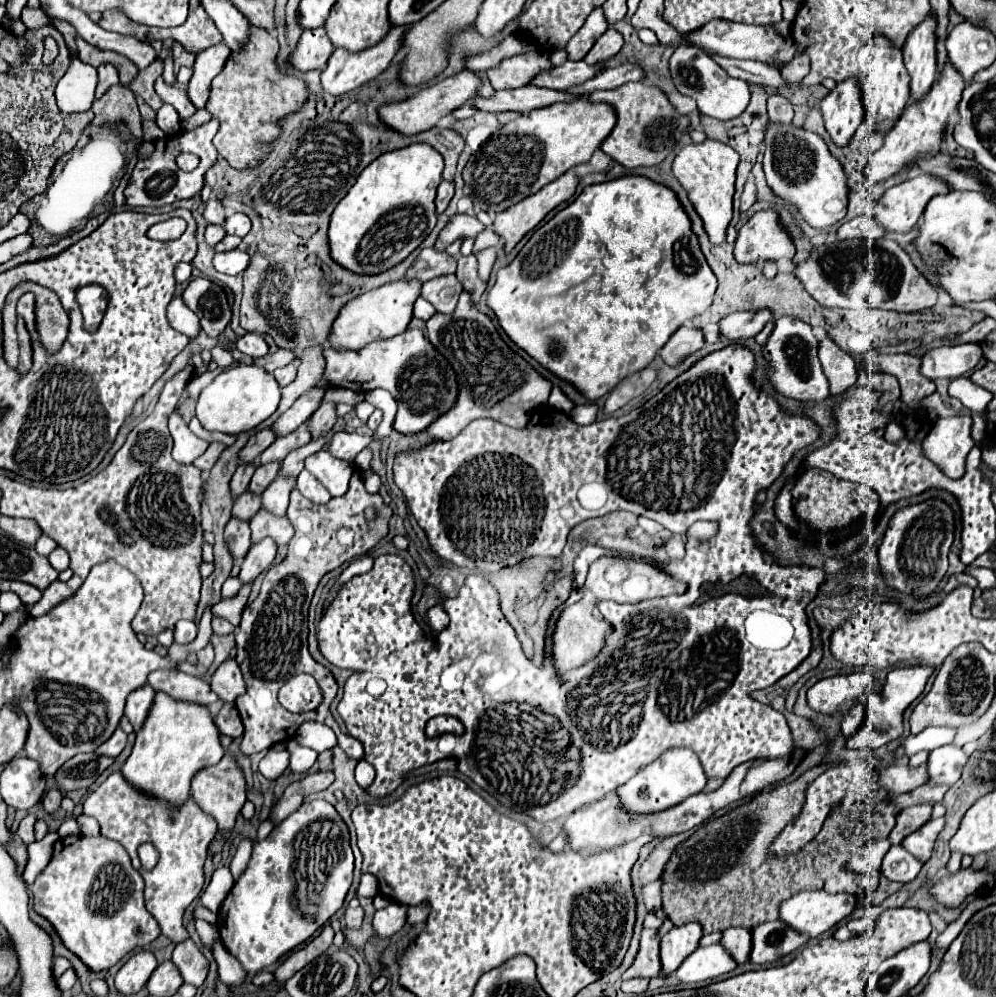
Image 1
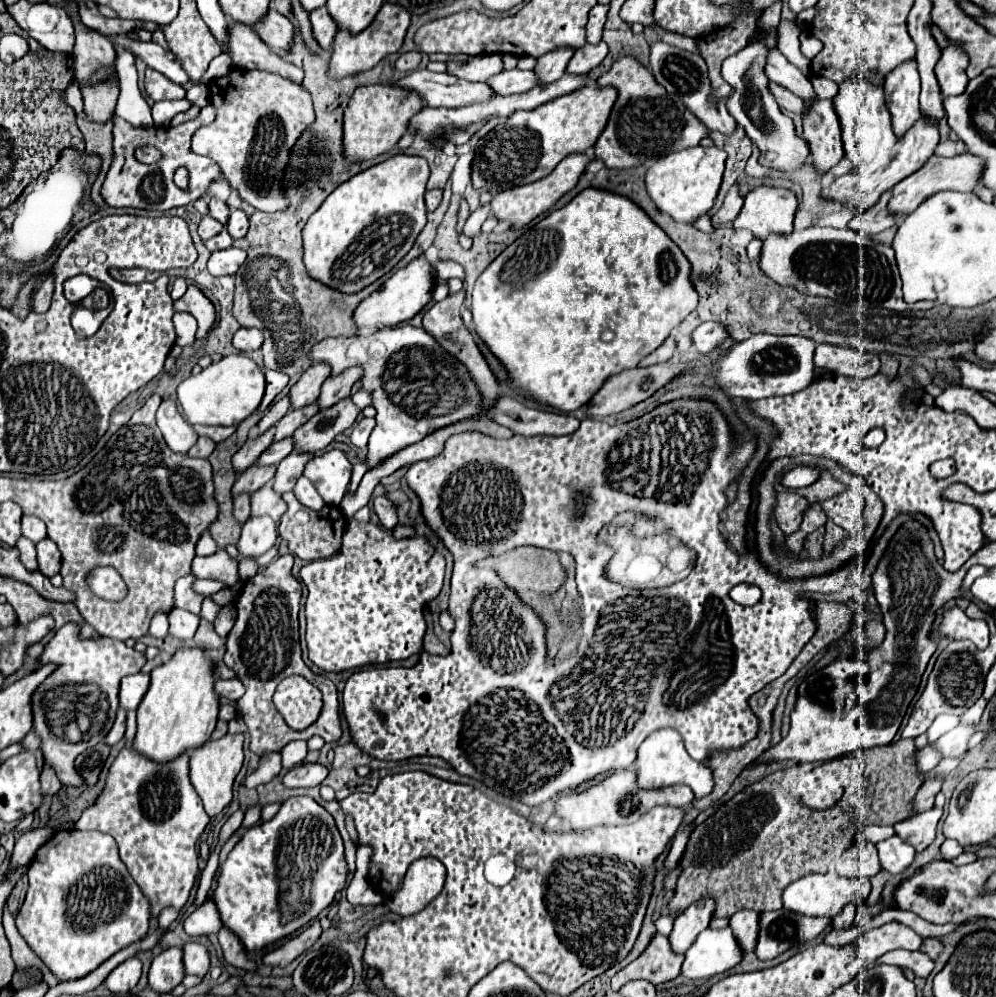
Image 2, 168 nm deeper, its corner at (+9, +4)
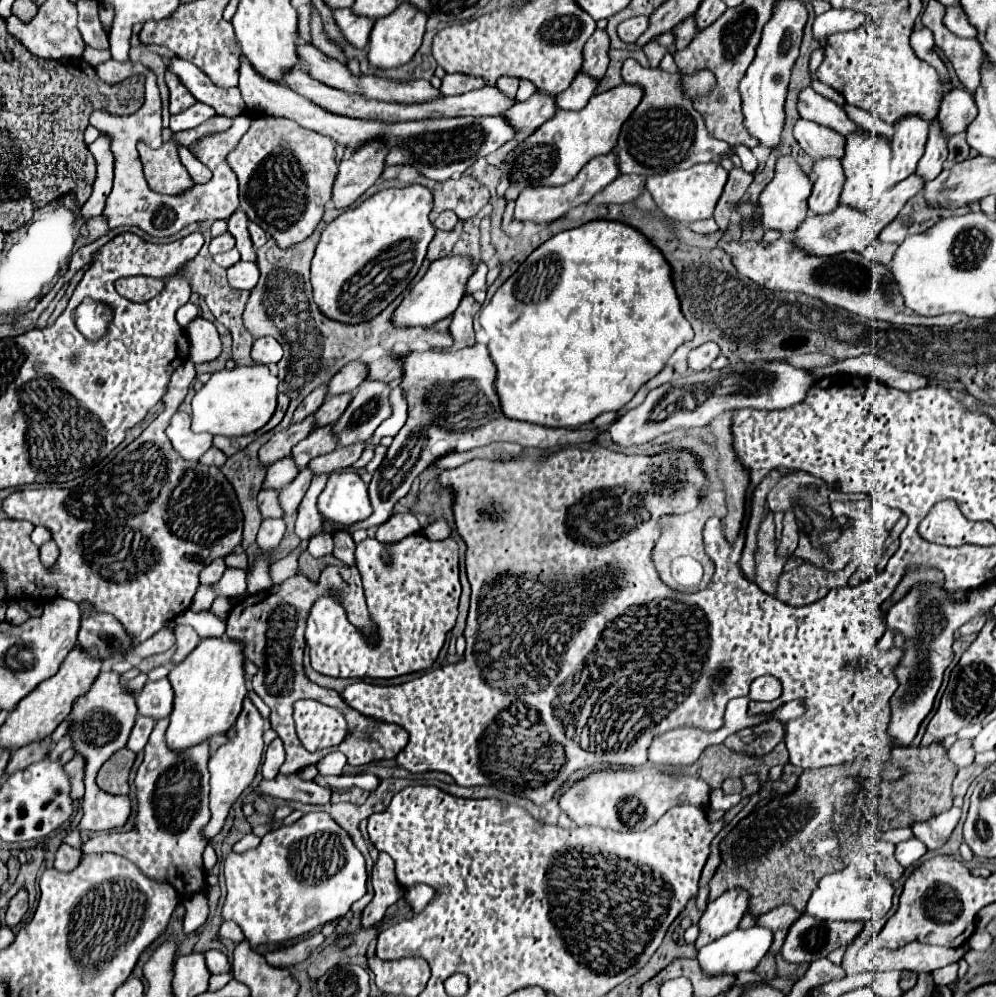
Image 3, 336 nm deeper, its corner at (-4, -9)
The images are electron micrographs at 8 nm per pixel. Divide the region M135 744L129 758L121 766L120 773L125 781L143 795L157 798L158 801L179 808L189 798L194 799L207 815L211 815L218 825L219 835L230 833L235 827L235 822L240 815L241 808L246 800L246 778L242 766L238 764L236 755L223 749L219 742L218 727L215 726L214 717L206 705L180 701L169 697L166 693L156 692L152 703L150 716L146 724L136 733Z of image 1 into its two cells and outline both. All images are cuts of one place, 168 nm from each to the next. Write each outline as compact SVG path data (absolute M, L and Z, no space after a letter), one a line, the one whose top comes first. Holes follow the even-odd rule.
M156 692L150 716L136 733L129 758L121 766L125 781L143 795L179 808L191 798L191 783L200 769L217 765L226 749L219 742L218 727L206 705L180 701Z
M226 750L225 756L217 765L200 769L191 783L191 798L194 799L196 806L215 819L219 835L227 835L233 830L246 800L246 778L236 758L235 754Z

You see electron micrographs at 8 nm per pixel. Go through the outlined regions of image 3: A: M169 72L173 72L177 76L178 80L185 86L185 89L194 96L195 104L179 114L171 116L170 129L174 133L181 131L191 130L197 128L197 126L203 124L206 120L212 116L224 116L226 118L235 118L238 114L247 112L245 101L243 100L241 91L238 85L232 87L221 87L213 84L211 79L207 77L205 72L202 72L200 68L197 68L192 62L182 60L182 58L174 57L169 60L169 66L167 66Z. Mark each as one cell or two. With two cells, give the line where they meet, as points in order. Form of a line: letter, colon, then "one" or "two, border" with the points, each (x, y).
A: two, border (195, 100), (210, 105), (216, 114)

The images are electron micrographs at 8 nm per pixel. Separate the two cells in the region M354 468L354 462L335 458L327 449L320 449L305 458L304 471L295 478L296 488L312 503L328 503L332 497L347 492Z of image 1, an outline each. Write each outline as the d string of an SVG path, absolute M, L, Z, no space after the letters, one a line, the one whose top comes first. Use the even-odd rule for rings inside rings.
M324 448L308 455L304 461L304 470L315 476L332 497L339 497L347 492L354 468L354 462L335 458Z
M301 471L295 480L297 490L299 490L301 495L307 498L308 501L316 504L324 504L332 499L328 489L323 486L315 476L311 476L311 473L308 471Z

